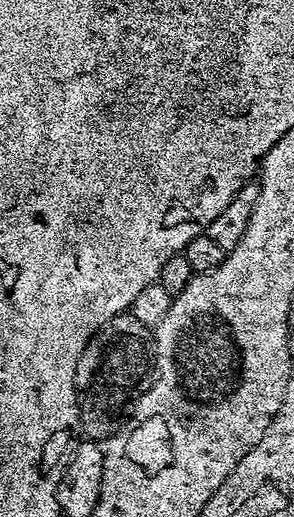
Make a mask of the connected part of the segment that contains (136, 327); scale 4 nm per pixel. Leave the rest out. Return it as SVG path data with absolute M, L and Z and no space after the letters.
M125 312L114 316L102 331L102 341L105 347L112 348L104 355L100 363L95 378L92 379L91 386L83 391L79 399L80 421L79 429L85 430L87 437L92 440L107 440L111 434L115 434L122 425L122 417L116 410L120 410L124 405L129 405L133 397L132 389L140 382L140 373L144 369L149 369L150 358L144 355L144 345L150 342L150 327L142 324L138 316L130 312Z

